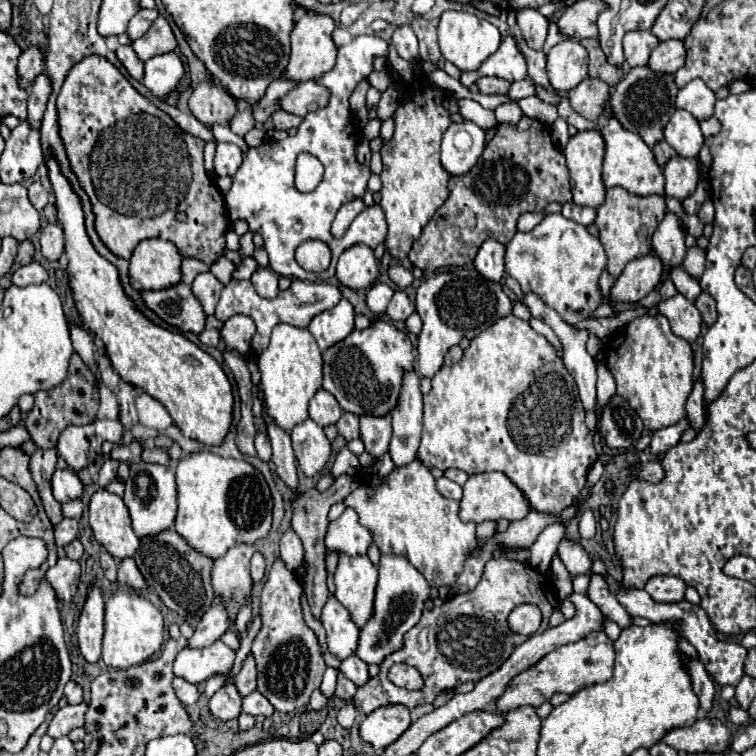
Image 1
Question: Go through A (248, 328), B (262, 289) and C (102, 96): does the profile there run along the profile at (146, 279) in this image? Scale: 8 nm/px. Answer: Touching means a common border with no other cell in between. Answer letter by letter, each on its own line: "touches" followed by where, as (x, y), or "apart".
A: apart
B: apart
C: touches (162, 239)

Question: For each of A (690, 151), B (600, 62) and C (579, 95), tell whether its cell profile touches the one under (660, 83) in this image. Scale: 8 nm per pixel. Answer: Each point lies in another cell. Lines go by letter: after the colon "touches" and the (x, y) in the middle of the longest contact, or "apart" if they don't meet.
A: touches (667, 123)
B: touches (620, 80)
C: touches (609, 98)

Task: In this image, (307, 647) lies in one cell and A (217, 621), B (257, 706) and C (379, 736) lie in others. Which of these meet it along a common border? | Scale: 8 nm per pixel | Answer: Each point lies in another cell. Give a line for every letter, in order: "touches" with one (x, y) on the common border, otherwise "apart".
A: apart
B: touches (268, 701)
C: apart

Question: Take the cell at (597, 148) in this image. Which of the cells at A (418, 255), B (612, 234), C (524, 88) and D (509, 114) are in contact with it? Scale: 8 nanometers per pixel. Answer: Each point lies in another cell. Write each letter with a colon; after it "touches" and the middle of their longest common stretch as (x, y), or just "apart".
A: touches (568, 175)
B: touches (604, 199)
C: apart
D: apart

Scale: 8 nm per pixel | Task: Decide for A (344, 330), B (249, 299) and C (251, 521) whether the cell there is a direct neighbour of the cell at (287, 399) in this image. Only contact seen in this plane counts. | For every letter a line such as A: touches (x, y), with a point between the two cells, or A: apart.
A: touches (315, 340)
B: touches (277, 325)
C: apart

